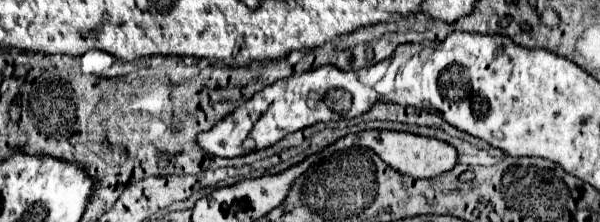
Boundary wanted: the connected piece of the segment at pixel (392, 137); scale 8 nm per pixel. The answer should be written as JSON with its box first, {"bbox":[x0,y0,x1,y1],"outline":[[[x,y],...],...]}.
{"bbox":[358,130,456,178],"outline":[[[364,130],[358,134],[362,146],[376,150],[376,154],[394,170],[414,176],[414,178],[432,178],[446,170],[452,170],[456,164],[456,148],[444,140],[418,136],[412,132],[396,132],[396,130]]]}

